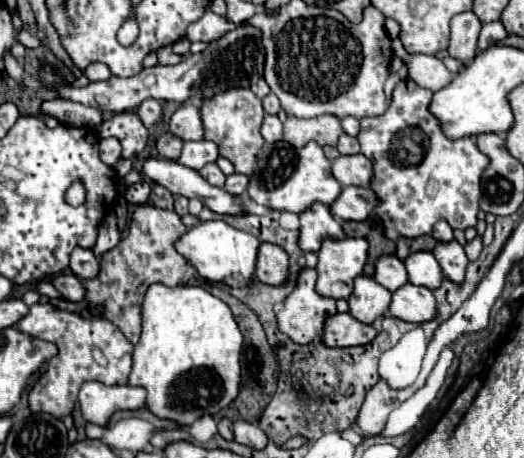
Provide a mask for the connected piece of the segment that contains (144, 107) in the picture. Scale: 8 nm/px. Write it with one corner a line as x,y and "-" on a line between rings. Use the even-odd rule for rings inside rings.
145,100
143,104
139,104
139,108
137,108
137,116
141,118
141,122
145,124
145,126
153,126
159,118
161,118
161,114
163,114
163,108
161,108
161,104
159,104
159,100

